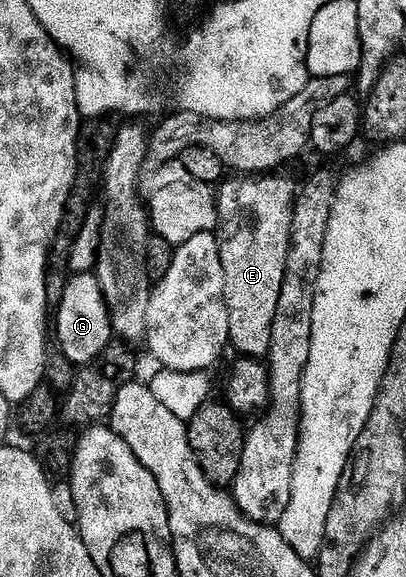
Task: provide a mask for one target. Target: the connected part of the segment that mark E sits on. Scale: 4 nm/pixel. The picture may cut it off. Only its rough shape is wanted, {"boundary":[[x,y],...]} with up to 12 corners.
{"boundary":[[285,178],[215,194],[227,340],[262,358],[293,208]]}

